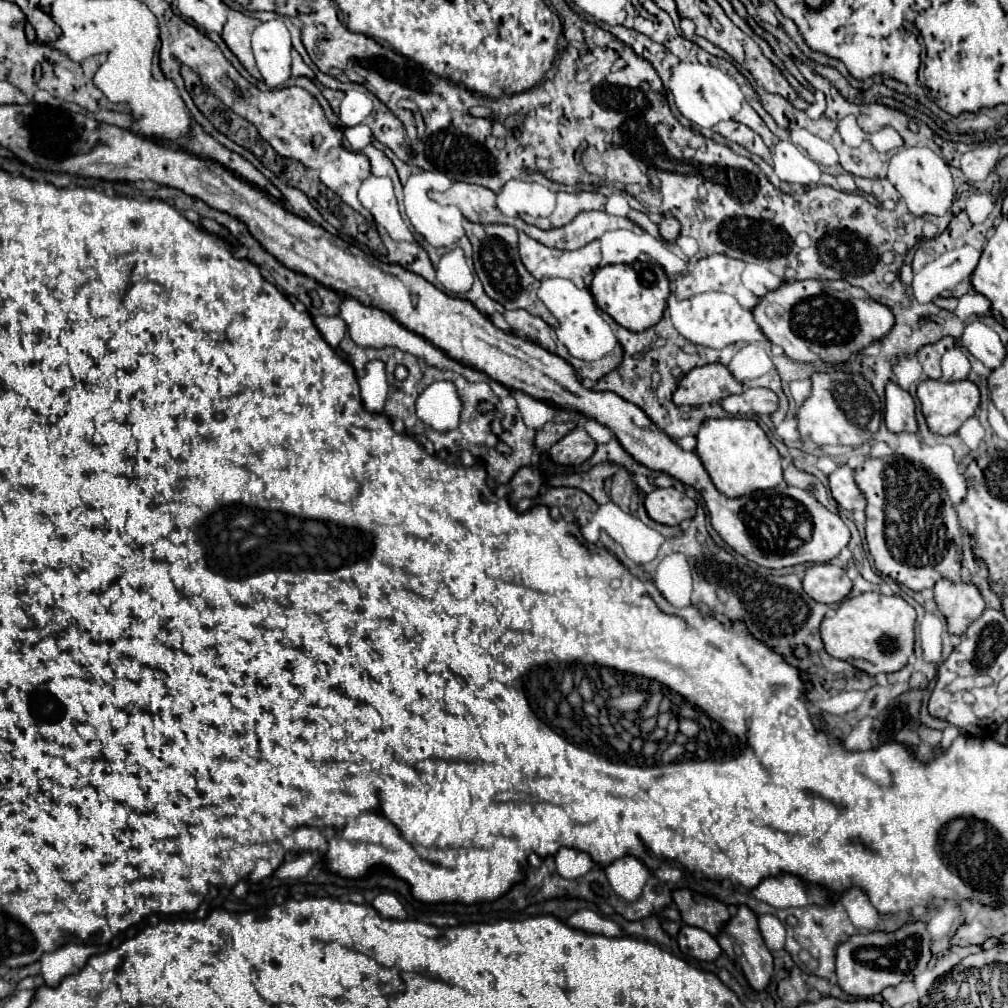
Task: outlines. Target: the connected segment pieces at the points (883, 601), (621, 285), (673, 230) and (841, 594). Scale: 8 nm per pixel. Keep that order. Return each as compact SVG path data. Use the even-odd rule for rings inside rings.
M865 592L861 596L843 600L835 616L821 622L821 638L831 656L861 668L869 676L877 676L881 672L897 672L907 664L915 644L913 624L915 610L901 596Z
M653 262L617 264L617 266L597 268L591 282L591 294L595 296L597 306L603 312L607 312L617 324L633 332L643 332L661 320L667 308L667 298L671 294L669 284L671 280L663 272L663 268L659 268Z
M665 214L665 216L663 216L663 220L661 220L661 224L659 224L661 238L663 238L663 240L667 240L667 242L675 242L675 238L679 236L679 228L681 228L679 220L677 220L677 218L673 218L671 214Z
M813 564L807 568L807 574L803 578L805 592L825 604L835 604L847 598L851 592L851 580L847 572L833 564Z

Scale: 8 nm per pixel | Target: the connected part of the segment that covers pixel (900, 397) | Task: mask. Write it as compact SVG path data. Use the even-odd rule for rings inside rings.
M887 384L885 388L887 402L885 402L885 424L889 432L917 432L917 418L915 418L915 402L909 392L901 390L897 384Z

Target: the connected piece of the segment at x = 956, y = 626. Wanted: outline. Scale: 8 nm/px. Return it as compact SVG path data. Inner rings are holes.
M941 578L935 584L935 602L947 618L949 634L965 634L967 628L983 614L985 602L979 588L973 582L951 582Z

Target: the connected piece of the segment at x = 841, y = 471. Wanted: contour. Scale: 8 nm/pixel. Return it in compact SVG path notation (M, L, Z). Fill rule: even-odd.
M839 466L829 476L829 486L835 502L843 510L865 510L867 500L855 482L855 470L849 466Z

